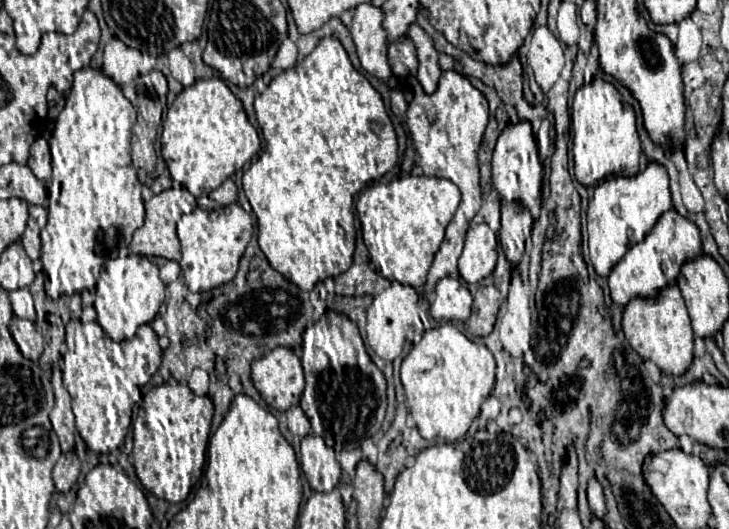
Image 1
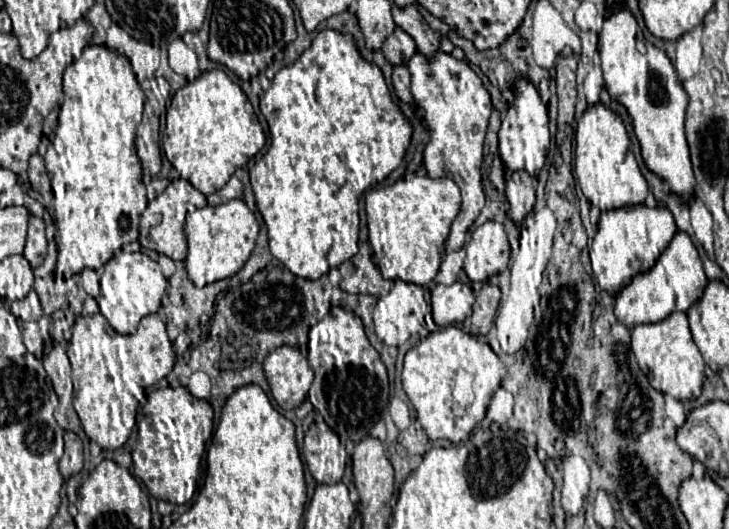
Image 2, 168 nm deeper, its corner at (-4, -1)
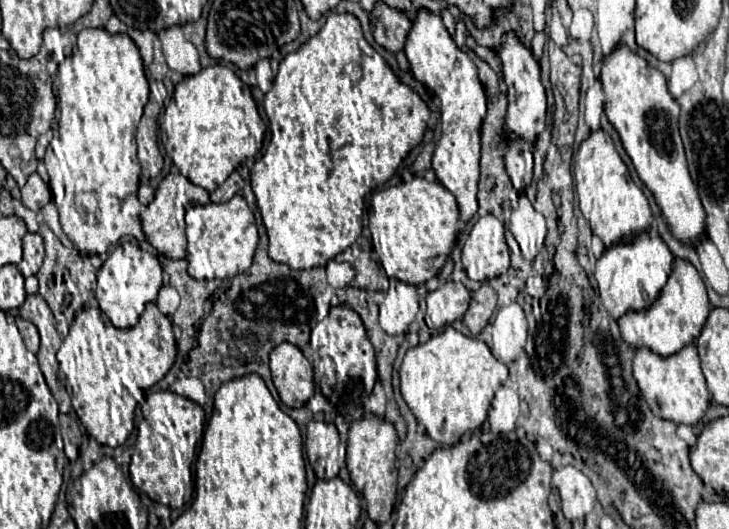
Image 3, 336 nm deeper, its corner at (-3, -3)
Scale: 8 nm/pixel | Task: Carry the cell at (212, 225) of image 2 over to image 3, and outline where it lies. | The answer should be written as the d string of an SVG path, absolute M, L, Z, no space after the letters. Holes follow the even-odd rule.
M235 195L225 203L207 203L189 207L185 213L187 223L187 261L189 275L195 279L225 279L245 273L251 267L257 247L257 227L253 211L249 209L243 195Z

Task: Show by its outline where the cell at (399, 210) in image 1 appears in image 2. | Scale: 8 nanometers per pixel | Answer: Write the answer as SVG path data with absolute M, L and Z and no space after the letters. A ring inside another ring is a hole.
M412 177L366 193L366 215L374 261L386 279L428 285L440 267L450 223L460 211L460 189L448 179Z

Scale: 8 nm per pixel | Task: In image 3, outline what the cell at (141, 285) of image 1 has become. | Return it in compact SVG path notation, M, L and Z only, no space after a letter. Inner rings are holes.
M121 245L115 247L101 269L97 271L97 283L95 283L95 299L101 307L101 311L111 319L115 327L133 327L143 313L145 305L155 301L159 287L163 285L163 269L159 265L157 255L145 251L145 249L127 249L123 251Z

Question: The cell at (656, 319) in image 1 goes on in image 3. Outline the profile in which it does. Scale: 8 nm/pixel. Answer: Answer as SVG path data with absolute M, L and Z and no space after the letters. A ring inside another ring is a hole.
M695 345L681 349L671 357L659 357L649 349L637 349L633 361L633 377L653 415L673 421L675 425L697 425L711 403L711 395L699 367L699 355Z

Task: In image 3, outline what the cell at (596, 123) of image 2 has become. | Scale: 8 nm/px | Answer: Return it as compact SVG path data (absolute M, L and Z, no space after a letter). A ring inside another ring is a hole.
M593 131L585 139L575 155L575 189L579 197L579 209L605 247L637 235L637 231L649 231L653 223L653 213L643 191L633 183L627 165L615 151L613 139L603 131Z

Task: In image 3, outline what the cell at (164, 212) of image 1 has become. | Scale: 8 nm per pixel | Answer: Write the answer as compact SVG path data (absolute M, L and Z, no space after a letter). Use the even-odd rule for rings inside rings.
M169 173L157 187L155 199L143 209L141 223L147 235L147 241L155 247L157 253L165 255L167 259L181 259L187 255L187 239L185 239L185 215L187 205L207 205L209 193L203 187L197 187L181 173Z

